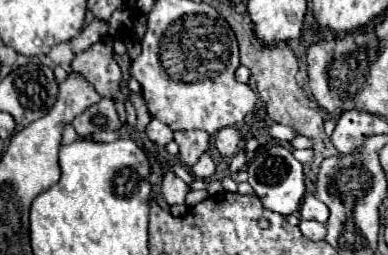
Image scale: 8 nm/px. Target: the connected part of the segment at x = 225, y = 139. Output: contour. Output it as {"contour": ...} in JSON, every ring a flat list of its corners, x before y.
{"contour":[[225,127,217,131,215,147,223,157,233,157,241,147,241,133,235,127]]}

